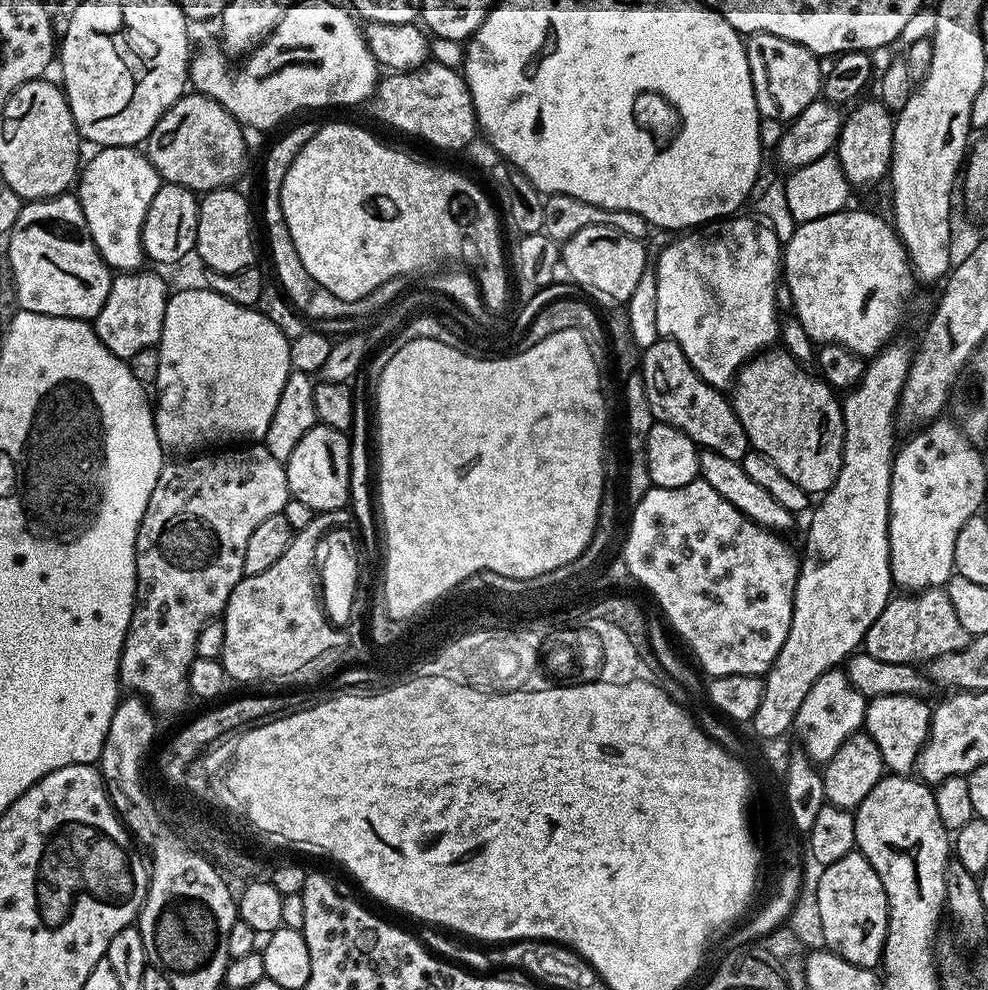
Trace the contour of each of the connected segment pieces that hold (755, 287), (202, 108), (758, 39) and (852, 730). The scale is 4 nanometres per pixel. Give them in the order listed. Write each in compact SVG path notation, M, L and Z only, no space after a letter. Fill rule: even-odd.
M733 214L722 220L714 220L710 224L697 227L695 230L685 231L677 240L672 240L660 252L660 257L655 257L654 271L656 274L656 325L660 331L661 337L673 340L686 354L690 366L701 376L707 384L712 384L716 388L724 390L735 381L737 372L740 367L747 364L753 356L771 349L776 340L776 280L782 276L782 242L770 230L767 222L753 218L751 215Z
M185 94L170 110L162 114L154 130L146 141L148 161L156 168L161 181L186 186L197 194L212 192L216 188L227 188L233 183L232 179L244 168L244 155L248 148L244 145L245 129L239 120L234 119L218 102L208 96Z
M754 32L747 37L746 47L754 98L765 121L791 122L821 95L821 61L806 46L793 40L778 38L769 32Z
M839 667L832 668L810 686L810 694L802 698L802 706L798 706L794 733L800 739L803 755L817 765L827 764L834 754L838 754L838 746L846 742L864 728L864 715L868 709L868 700L848 681L847 671Z

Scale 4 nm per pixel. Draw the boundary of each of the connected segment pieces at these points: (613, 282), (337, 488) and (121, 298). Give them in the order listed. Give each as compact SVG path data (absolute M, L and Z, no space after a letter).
M586 226L586 230L578 230L574 238L563 241L562 268L568 271L569 278L578 287L613 300L613 305L624 306L650 264L650 256L648 260L644 246L644 240L630 238L622 234L622 230L614 230L610 226Z
M321 423L308 431L306 438L294 446L294 454L290 454L286 462L291 499L306 502L316 514L343 509L352 488L352 448L348 438L345 433Z
M137 270L113 275L110 294L106 294L106 306L98 310L94 321L98 338L106 350L125 362L131 362L140 350L156 348L160 343L170 287L158 273L148 271Z

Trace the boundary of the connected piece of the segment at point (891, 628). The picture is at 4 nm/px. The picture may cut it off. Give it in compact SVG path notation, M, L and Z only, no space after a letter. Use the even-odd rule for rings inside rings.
M925 588L911 594L896 594L874 618L870 630L866 630L863 651L878 662L923 665L942 654L962 650L969 642L968 632L958 622L958 613L950 603L950 594L943 588Z

